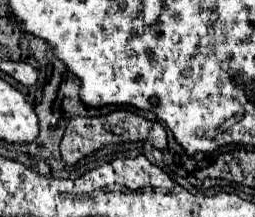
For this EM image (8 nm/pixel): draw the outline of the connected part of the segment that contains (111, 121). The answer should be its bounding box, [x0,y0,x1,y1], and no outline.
[60,109,168,165]

